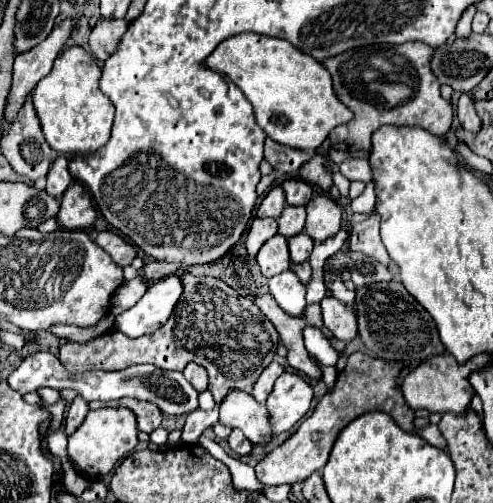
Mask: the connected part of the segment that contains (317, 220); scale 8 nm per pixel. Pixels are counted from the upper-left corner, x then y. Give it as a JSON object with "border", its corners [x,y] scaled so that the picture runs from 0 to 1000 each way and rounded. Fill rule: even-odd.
{"border":[[[641,386],[621,406],[621,449],[617,461],[637,473],[637,481],[653,481],[677,469],[694,445],[694,417],[665,386]]]}

